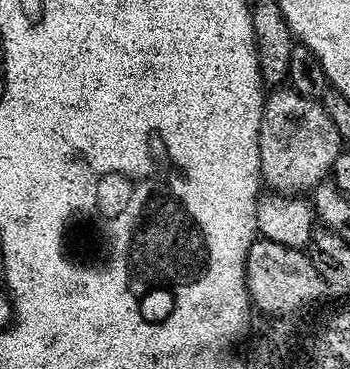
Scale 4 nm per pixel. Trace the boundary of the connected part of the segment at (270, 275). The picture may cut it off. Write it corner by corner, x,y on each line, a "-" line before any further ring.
261,238
246,255
246,289
250,291
250,302
269,309
295,308
314,304
324,288
324,281
318,268
312,264
309,255
301,248
289,248
280,242

